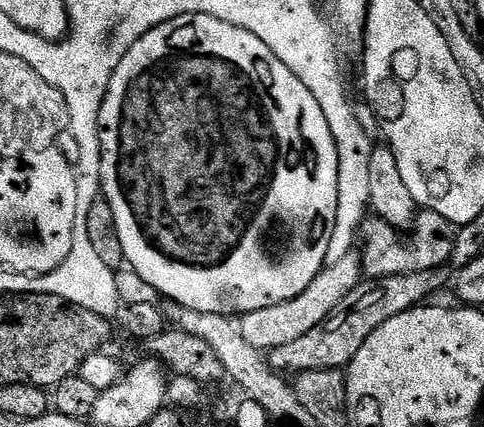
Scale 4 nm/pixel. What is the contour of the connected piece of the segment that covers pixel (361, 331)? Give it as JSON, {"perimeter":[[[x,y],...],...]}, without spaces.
{"perimeter":[[[438,270],[423,272],[407,272],[404,275],[389,275],[383,278],[368,278],[350,288],[342,301],[332,309],[329,317],[321,321],[309,333],[297,337],[297,341],[289,341],[289,345],[281,345],[269,351],[269,362],[274,371],[280,373],[298,373],[315,371],[317,368],[330,367],[343,369],[348,366],[361,345],[385,321],[392,319],[403,311],[420,306],[439,287]]]}

